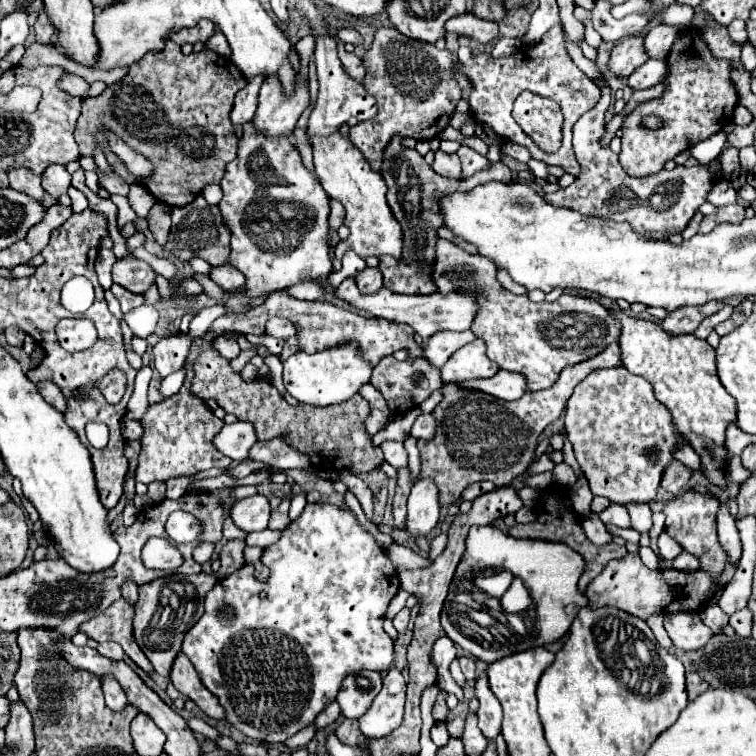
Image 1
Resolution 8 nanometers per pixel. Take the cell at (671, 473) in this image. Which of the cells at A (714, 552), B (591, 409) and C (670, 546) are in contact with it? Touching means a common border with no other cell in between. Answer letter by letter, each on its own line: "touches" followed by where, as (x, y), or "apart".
A: touches (681, 492)
B: touches (662, 472)
C: apart

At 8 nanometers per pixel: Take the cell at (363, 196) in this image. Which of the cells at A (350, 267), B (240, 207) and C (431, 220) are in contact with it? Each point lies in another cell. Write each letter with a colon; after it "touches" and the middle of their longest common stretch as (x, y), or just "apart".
A: touches (353, 251)
B: touches (323, 188)
C: touches (394, 218)

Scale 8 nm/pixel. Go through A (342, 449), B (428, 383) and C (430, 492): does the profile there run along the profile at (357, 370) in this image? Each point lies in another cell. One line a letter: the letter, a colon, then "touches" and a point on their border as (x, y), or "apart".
A: touches (330, 405)
B: touches (371, 373)
C: apart

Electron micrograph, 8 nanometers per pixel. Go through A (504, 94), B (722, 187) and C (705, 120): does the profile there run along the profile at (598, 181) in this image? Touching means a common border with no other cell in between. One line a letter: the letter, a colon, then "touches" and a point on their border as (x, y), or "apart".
A: touches (572, 129)
B: touches (709, 190)
C: touches (632, 175)

